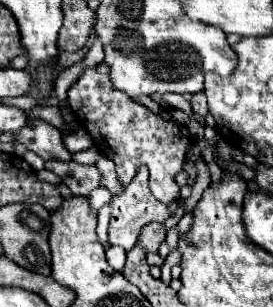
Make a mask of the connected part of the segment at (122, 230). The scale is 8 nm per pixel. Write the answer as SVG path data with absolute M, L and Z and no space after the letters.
M140 167L138 171L140 173L136 173L136 177L122 189L122 193L112 195L112 199L110 199L112 213L110 213L108 237L110 237L112 245L120 245L126 251L130 251L136 245L136 241L140 239L140 233L142 233L144 225L148 225L148 223L166 223L166 219L170 219L170 207L164 205L164 203L160 203L150 193L150 187L148 187L148 169Z

